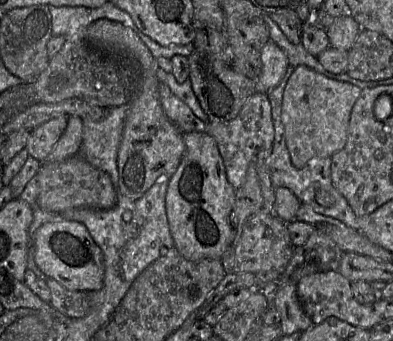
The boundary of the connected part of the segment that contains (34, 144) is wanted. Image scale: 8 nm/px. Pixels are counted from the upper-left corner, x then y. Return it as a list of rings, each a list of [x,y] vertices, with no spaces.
[[[67,115],[54,117],[34,128],[27,139],[25,149],[36,160],[43,162],[64,132]]]

